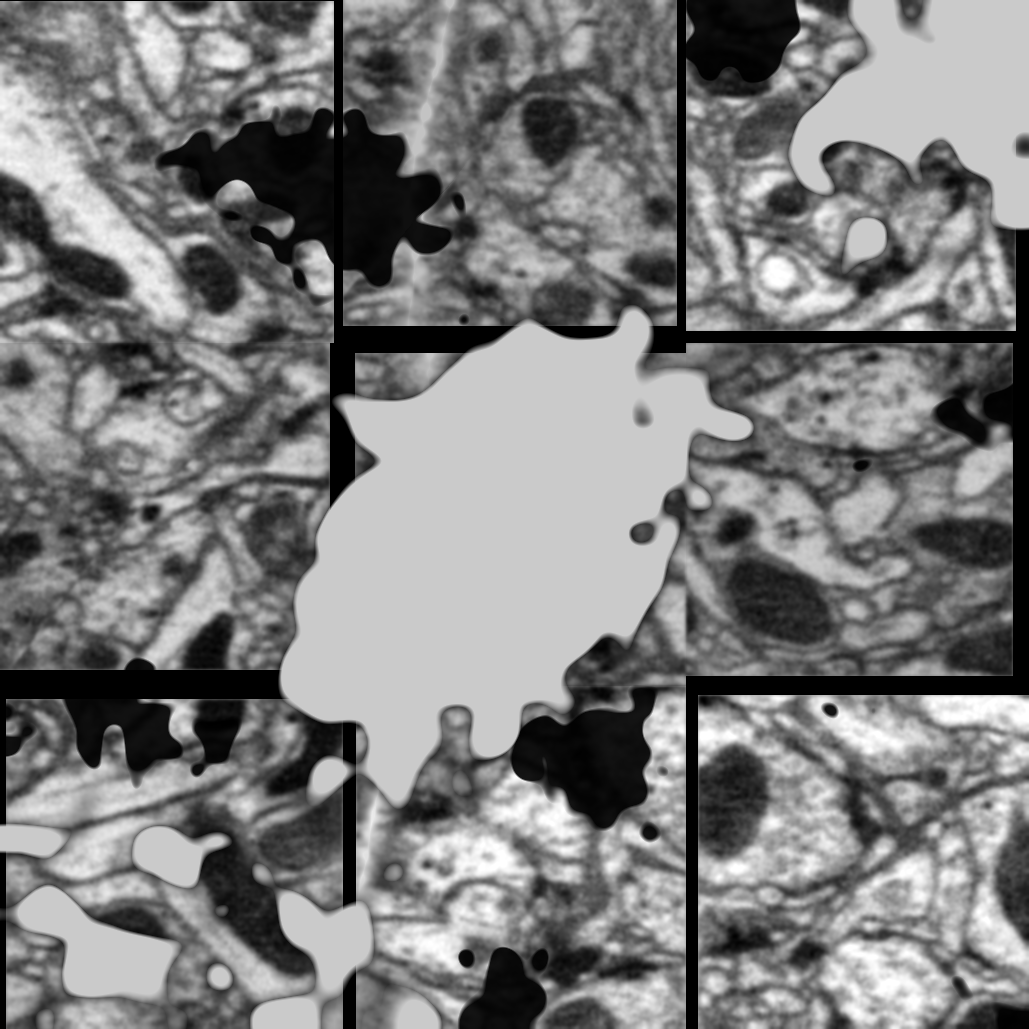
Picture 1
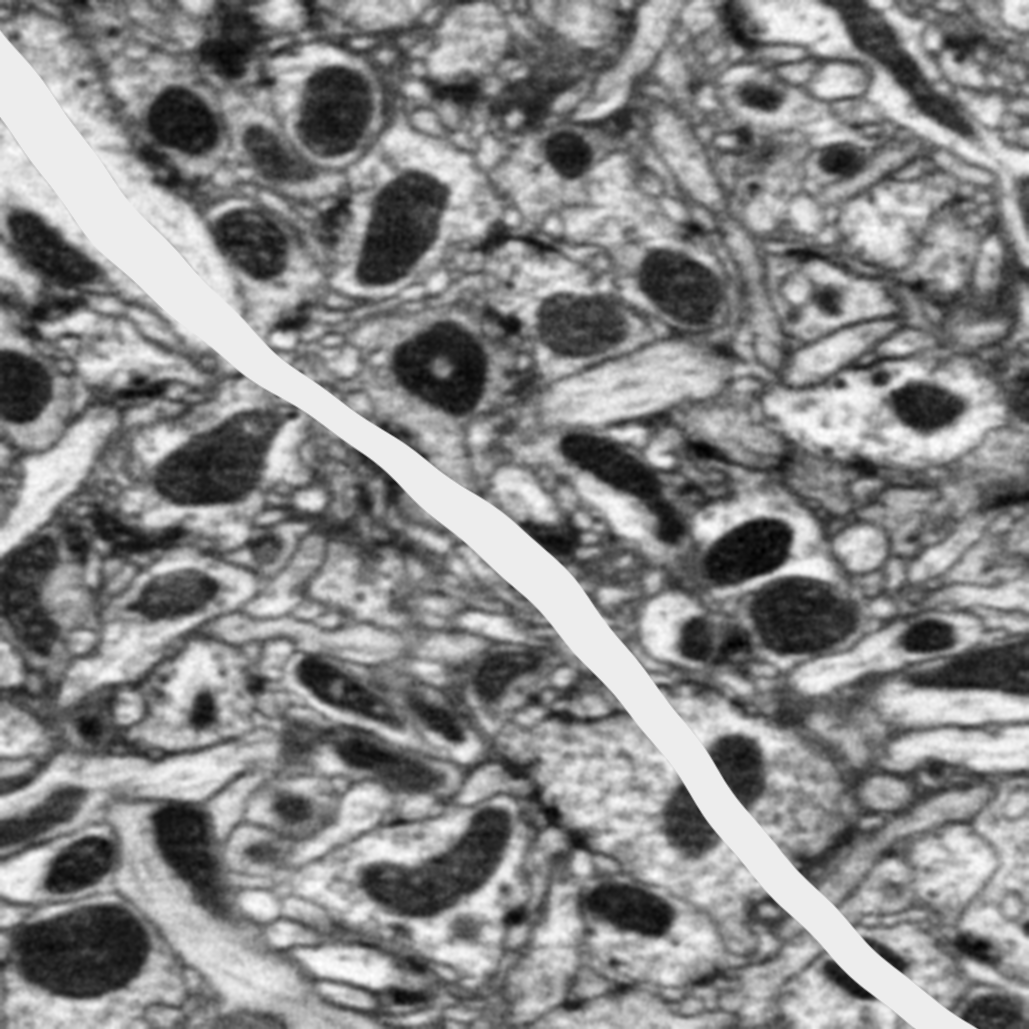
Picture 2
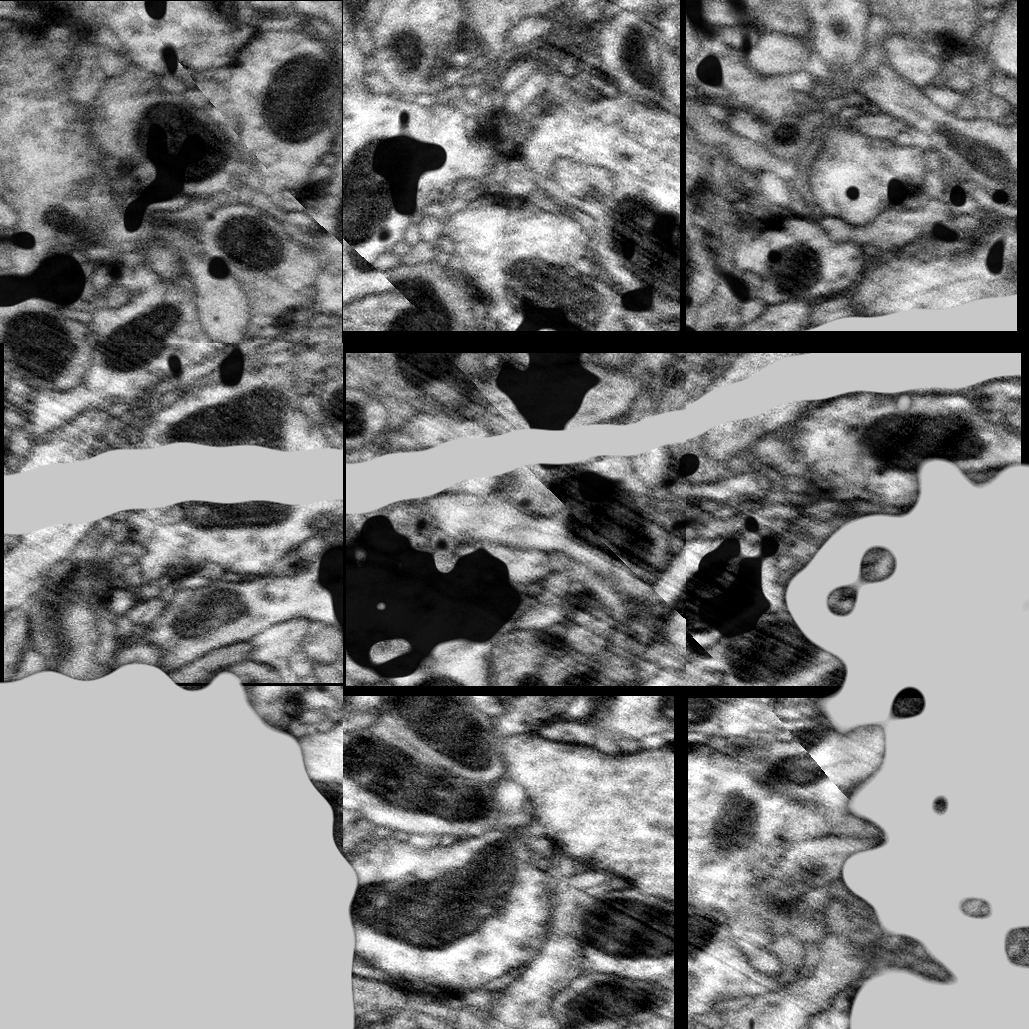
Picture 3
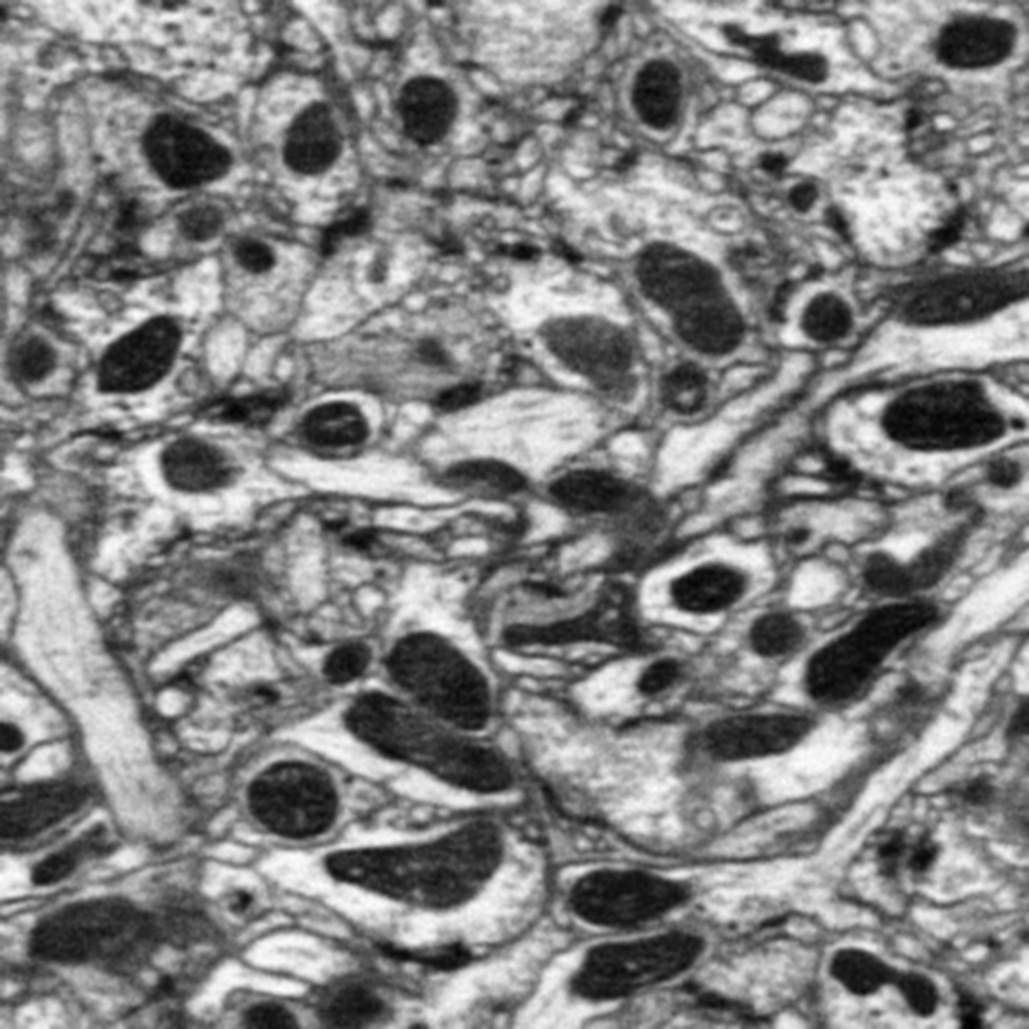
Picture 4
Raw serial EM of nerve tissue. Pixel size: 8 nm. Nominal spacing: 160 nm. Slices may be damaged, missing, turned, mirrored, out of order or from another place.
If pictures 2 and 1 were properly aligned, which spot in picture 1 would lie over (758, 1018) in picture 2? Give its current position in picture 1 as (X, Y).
(790, 999)

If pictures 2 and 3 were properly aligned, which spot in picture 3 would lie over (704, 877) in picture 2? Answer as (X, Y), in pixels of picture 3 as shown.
(731, 900)

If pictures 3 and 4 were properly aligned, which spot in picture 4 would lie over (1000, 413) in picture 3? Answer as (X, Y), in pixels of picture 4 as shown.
(1015, 387)

